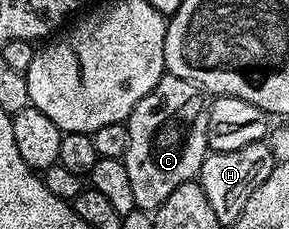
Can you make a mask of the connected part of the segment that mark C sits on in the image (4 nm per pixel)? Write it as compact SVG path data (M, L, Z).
M171 73L162 76L159 84L135 104L127 119L129 139L123 161L138 210L157 211L179 184L200 175L203 160L210 153L208 119L209 102L201 87Z

